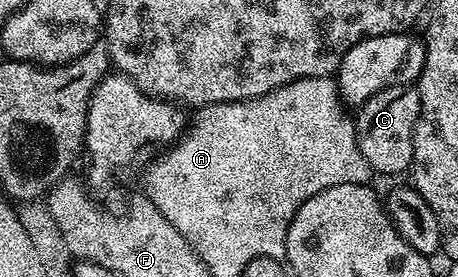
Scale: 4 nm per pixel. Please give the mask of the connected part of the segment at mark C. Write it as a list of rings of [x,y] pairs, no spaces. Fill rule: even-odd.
[[[403,83],[382,89],[378,93],[374,93],[374,97],[370,97],[366,102],[359,104],[357,111],[360,112],[355,112],[354,122],[358,137],[358,149],[362,149],[362,157],[366,157],[366,161],[370,161],[373,172],[377,176],[400,175],[403,171],[405,174],[411,168],[414,157],[414,131],[420,116],[419,86]]]

